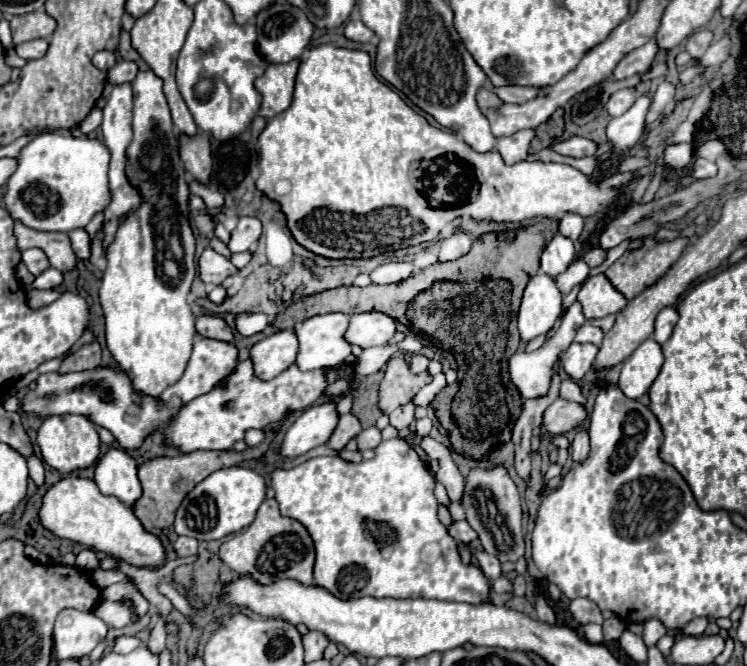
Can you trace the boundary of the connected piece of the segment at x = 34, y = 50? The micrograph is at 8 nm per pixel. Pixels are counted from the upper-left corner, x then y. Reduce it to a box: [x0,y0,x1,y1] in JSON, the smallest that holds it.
[15,40,49,60]

